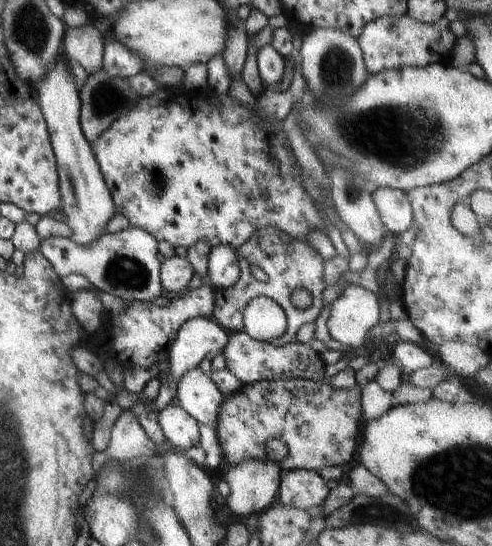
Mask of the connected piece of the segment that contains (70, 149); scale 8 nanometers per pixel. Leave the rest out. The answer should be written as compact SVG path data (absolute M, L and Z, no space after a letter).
M55 61L49 67L43 81L37 85L37 98L57 160L61 198L58 215L65 215L64 222L71 229L71 239L77 245L87 247L103 233L107 222L116 214L116 207L93 155L92 146L87 143L79 125L79 107L81 107L79 88L80 83L72 71L65 67L65 63Z

